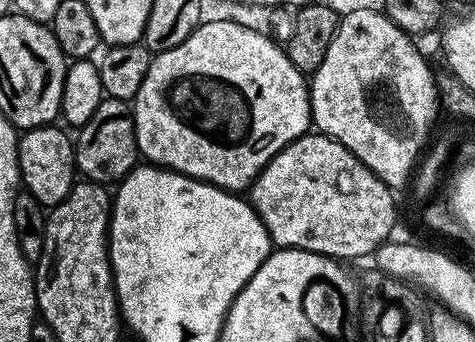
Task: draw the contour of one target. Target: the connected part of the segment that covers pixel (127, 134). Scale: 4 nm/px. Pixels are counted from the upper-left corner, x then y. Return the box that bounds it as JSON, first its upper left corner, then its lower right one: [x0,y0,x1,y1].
[73,97,141,187]

